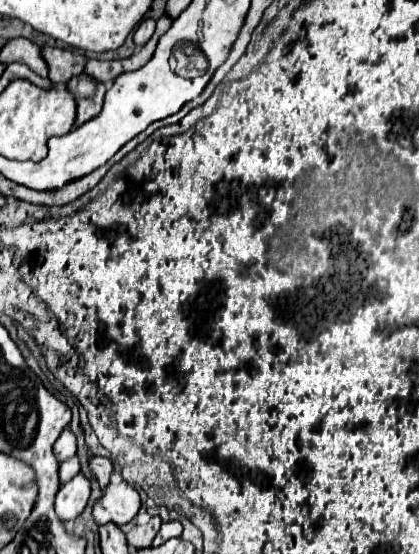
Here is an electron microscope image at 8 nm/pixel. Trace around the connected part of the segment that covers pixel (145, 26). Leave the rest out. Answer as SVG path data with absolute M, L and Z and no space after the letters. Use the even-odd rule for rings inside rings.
M143 19L143 21L139 23L139 27L137 27L137 31L133 33L135 45L137 45L137 47L145 45L145 43L151 39L153 31L155 31L155 21L153 21L153 19Z

